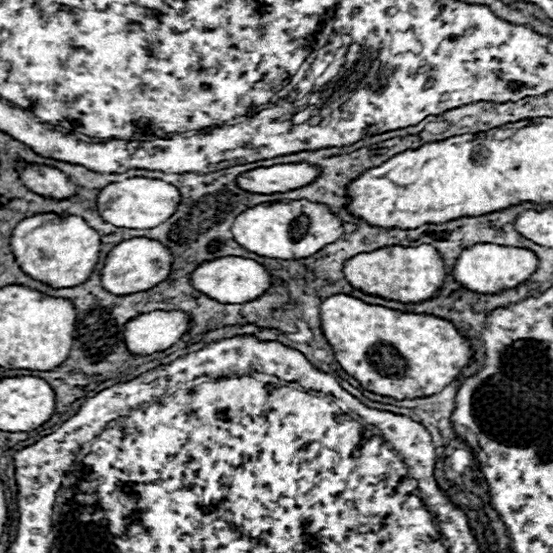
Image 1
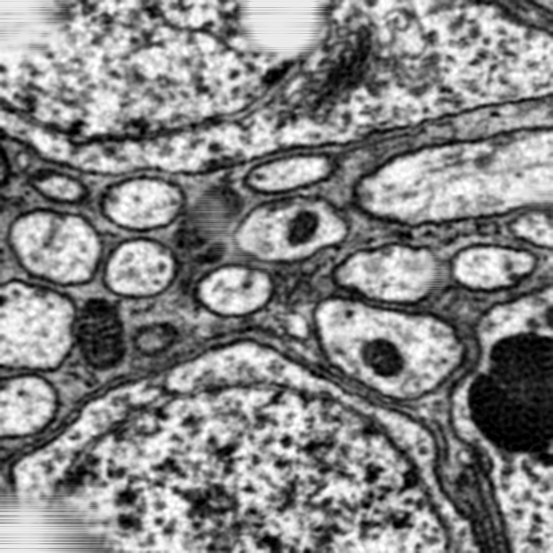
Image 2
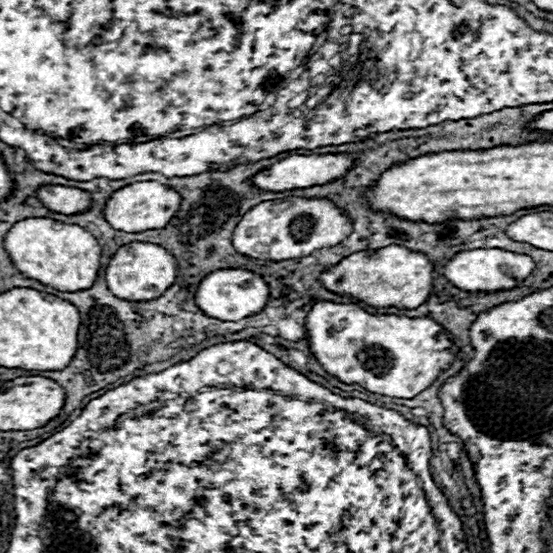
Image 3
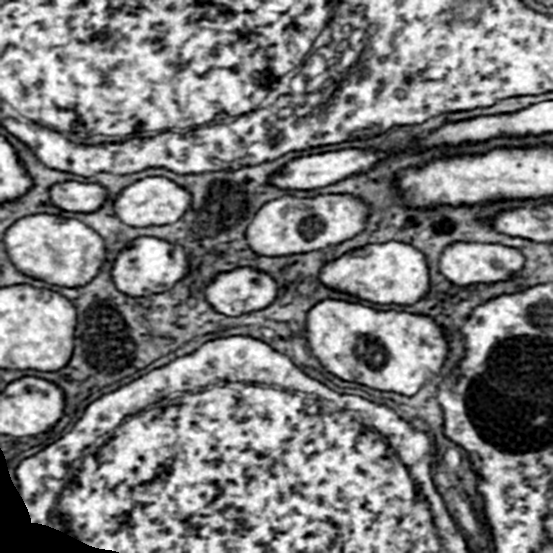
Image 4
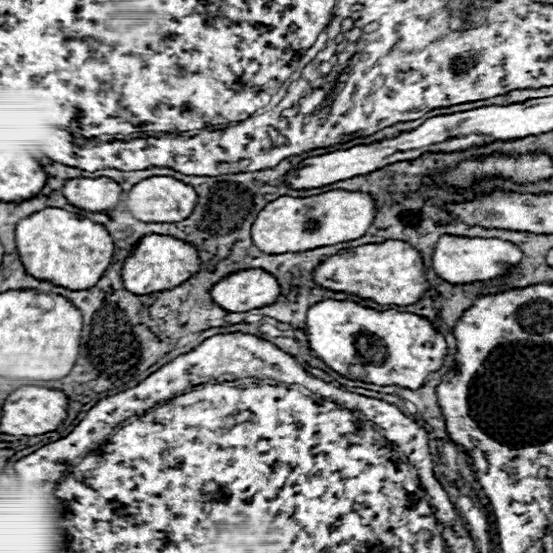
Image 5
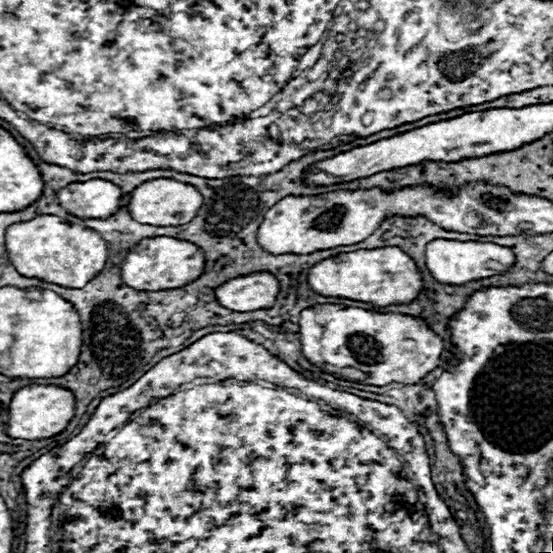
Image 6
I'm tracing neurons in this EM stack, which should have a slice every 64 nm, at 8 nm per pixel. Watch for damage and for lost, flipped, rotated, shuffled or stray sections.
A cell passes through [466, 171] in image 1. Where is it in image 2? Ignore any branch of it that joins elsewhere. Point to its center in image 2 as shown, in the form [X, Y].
[466, 180]

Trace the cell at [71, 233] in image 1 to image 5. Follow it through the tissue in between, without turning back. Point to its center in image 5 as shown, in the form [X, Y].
[78, 253]

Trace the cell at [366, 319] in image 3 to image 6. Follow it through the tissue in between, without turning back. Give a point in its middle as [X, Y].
[348, 343]

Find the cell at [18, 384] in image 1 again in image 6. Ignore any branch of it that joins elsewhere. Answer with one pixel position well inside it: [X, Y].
[38, 413]

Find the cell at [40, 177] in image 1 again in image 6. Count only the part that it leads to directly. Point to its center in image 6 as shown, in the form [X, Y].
[98, 199]

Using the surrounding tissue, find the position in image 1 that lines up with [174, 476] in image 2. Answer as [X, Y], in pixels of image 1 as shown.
[174, 472]

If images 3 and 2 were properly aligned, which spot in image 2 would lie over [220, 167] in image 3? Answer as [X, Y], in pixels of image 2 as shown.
[224, 165]

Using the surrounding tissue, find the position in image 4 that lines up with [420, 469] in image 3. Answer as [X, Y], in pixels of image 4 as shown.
[423, 475]

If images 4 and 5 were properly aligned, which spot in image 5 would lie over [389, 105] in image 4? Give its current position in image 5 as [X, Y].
[384, 104]

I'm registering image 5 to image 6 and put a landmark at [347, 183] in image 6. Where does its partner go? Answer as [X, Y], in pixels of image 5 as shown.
[345, 180]

